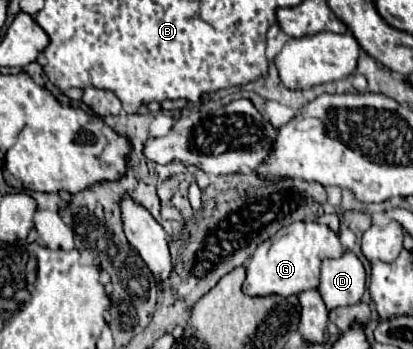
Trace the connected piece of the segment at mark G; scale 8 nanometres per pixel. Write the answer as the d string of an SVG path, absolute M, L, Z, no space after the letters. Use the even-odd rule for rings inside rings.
M294 222L256 248L250 264L246 266L242 290L248 296L292 296L310 288L318 288L320 262L324 258L340 258L344 252L346 248L338 240L338 234L328 226L318 222Z

